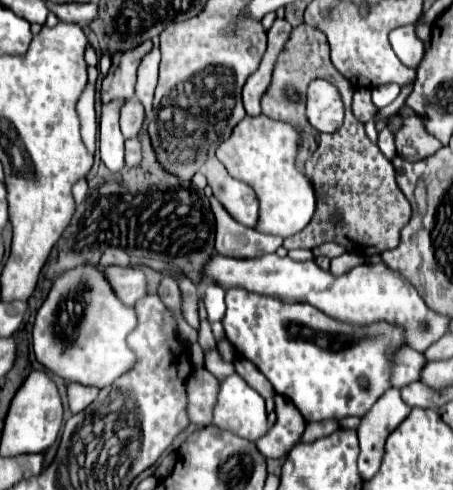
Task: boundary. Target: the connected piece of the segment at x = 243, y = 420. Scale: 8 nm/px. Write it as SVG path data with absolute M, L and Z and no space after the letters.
M234 373L220 385L212 423L220 429L236 433L238 437L256 441L268 431L264 399Z

